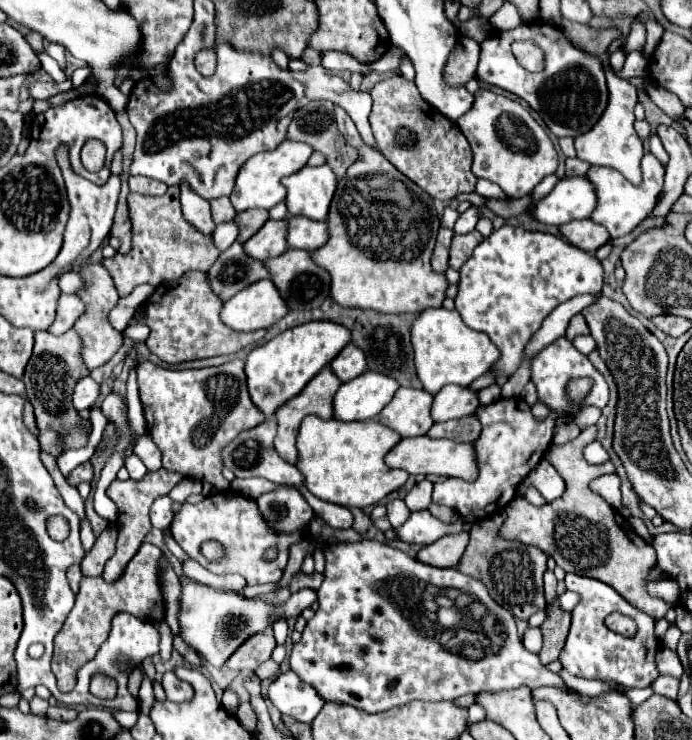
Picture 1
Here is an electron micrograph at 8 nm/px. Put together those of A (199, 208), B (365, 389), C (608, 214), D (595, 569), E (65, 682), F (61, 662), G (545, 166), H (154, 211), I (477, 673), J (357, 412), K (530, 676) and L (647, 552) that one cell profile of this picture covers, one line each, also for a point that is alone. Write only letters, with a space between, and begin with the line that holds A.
A
B J
C
D L
E F
G
H
I K

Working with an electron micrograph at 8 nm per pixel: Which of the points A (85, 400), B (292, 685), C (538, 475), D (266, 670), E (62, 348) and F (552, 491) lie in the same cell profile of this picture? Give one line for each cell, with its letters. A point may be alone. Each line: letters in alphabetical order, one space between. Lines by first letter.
A
B
C F
D
E

